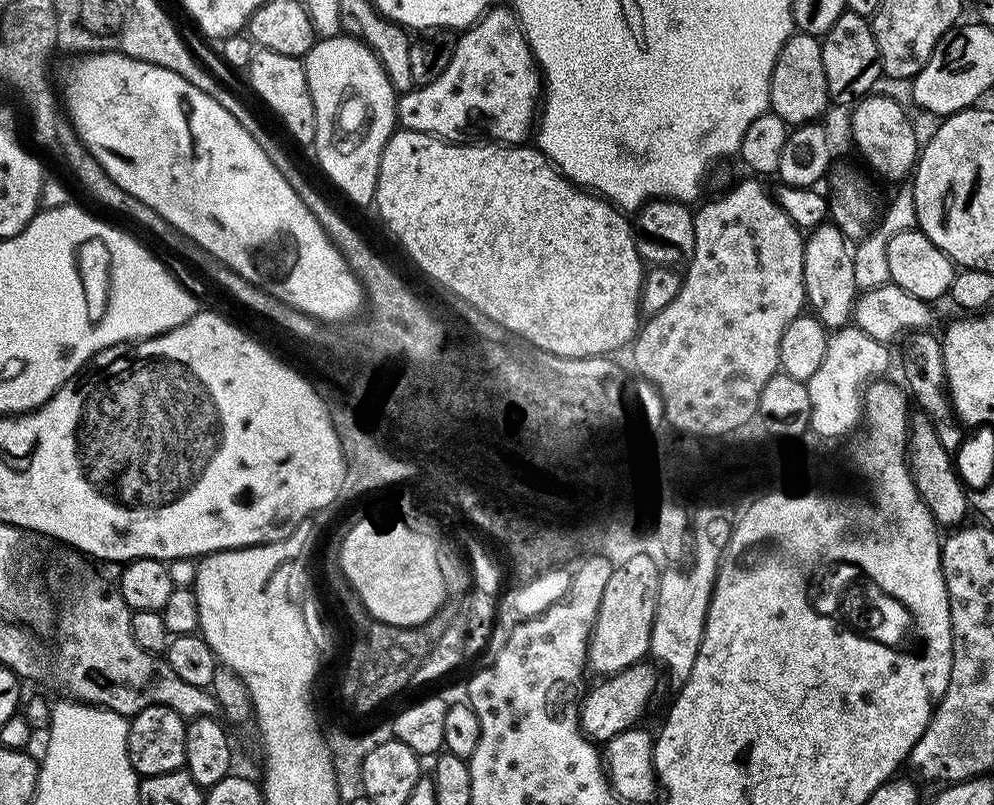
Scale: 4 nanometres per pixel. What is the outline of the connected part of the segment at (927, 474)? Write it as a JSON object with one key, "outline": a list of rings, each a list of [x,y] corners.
{"outline":[[[923,414],[911,417],[908,425],[908,443],[906,445],[908,466],[912,473],[912,481],[922,498],[922,502],[932,511],[937,525],[952,524],[960,526],[965,523],[964,515],[970,512],[970,500],[968,504],[968,492],[965,481],[960,479],[953,457],[938,442],[938,434],[934,430],[932,421]]]}

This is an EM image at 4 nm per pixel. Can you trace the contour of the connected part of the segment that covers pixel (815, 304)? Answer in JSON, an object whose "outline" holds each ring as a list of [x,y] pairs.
{"outline":[[[832,222],[820,224],[805,239],[803,256],[805,299],[813,315],[828,330],[845,327],[851,319],[852,307],[858,295],[853,260],[849,243]]]}

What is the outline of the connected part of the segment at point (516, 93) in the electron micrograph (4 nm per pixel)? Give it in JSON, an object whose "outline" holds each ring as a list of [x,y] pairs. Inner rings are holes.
{"outline":[[[493,6],[476,21],[475,24],[463,29],[459,33],[456,41],[456,49],[453,57],[450,58],[449,65],[435,78],[432,82],[422,86],[413,87],[411,91],[403,93],[399,97],[396,105],[396,118],[401,129],[409,132],[424,132],[427,136],[438,136],[441,140],[449,142],[472,142],[477,139],[479,132],[485,132],[487,139],[492,142],[499,142],[505,146],[520,146],[525,143],[524,140],[533,135],[534,121],[538,116],[538,105],[542,100],[542,73],[536,63],[536,59],[532,57],[532,48],[528,45],[528,39],[524,37],[524,30],[520,27],[520,21],[516,19],[516,13],[511,7],[499,8]]]}

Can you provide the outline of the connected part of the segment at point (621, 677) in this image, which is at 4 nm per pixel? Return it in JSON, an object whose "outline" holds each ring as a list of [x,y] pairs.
{"outline":[[[648,662],[631,664],[613,672],[592,693],[583,697],[580,704],[580,730],[593,742],[607,742],[615,738],[619,732],[639,725],[640,715],[648,708],[652,695],[656,692],[656,672]]]}

